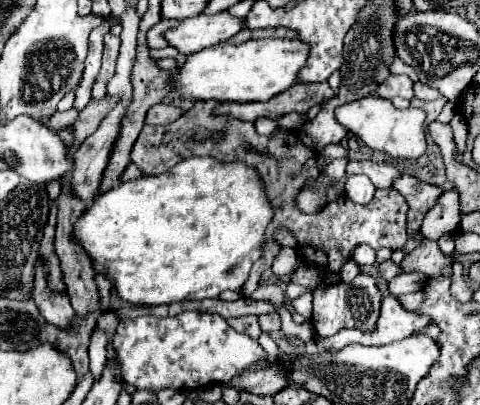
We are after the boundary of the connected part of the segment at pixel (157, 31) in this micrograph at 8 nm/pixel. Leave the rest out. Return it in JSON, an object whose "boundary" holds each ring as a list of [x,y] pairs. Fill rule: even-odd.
{"boundary":[[[162,19],[147,32],[148,46],[153,49],[163,49],[168,47],[167,41],[163,37],[166,30],[176,27],[179,24],[175,19]]]}

